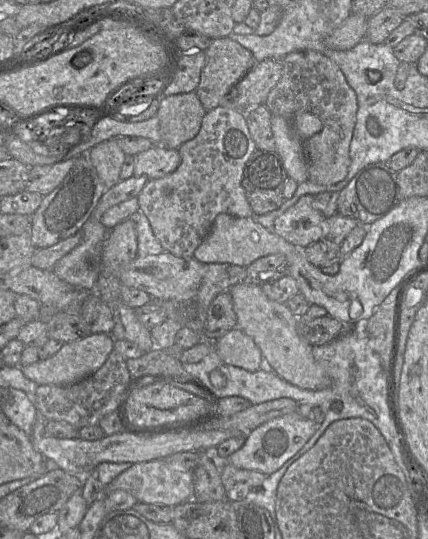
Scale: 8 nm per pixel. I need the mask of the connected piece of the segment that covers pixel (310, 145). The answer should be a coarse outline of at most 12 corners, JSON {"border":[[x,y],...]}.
{"border":[[314,50],[282,59],[264,105],[292,120],[309,112],[322,130],[304,142],[308,180],[347,176],[355,91]]}

